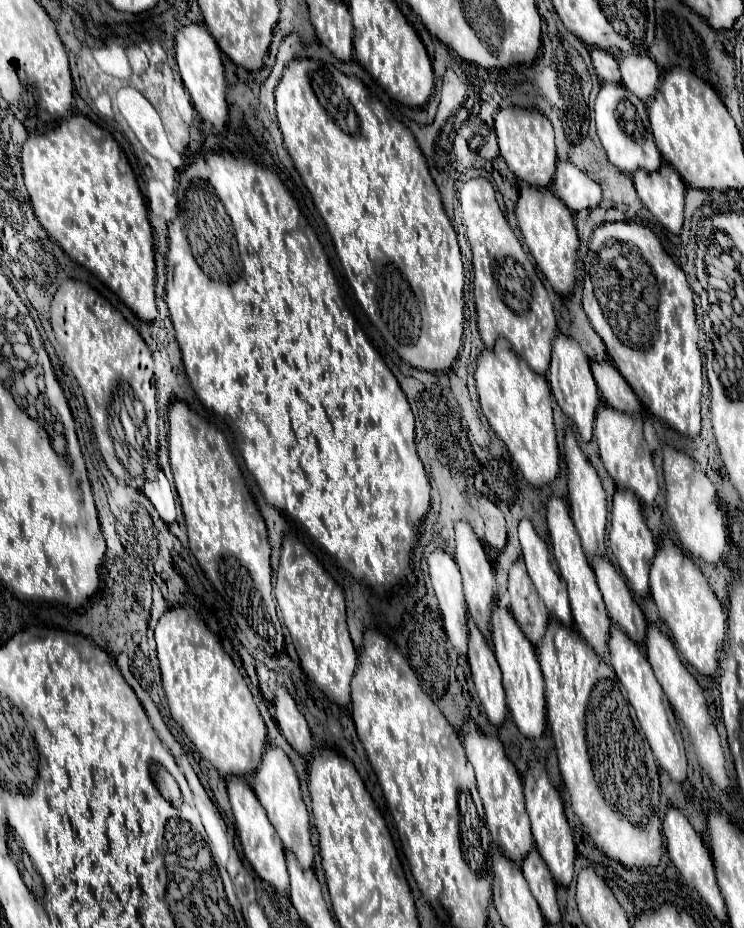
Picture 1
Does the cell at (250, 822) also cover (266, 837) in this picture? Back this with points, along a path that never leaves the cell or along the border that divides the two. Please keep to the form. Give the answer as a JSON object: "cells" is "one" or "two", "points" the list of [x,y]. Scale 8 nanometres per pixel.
{"cells":"one","points":[[259,830]]}

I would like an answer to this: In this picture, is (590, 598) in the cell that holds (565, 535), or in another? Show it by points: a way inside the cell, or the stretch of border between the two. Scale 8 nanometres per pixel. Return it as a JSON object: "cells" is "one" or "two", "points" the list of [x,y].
{"cells":"one","points":[[576,573],[588,582]]}

